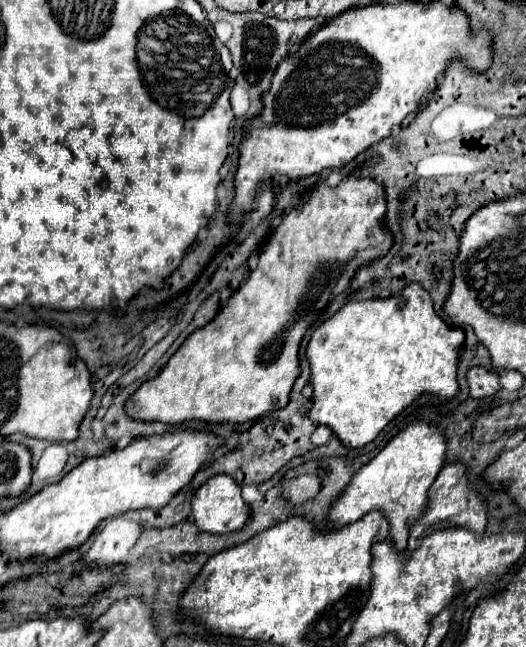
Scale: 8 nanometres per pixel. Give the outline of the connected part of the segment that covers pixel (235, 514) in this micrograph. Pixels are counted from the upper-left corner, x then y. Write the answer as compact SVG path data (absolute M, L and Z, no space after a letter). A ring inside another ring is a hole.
M230 475L208 479L192 497L192 517L200 531L240 531L250 515L250 505L244 503L240 485Z

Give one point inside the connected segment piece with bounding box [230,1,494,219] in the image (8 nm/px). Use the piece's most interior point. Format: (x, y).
(365, 70)

